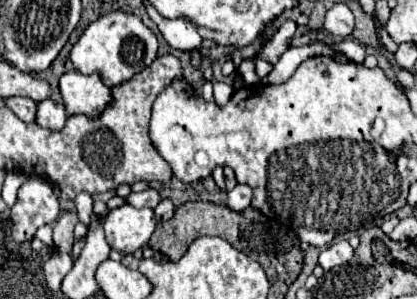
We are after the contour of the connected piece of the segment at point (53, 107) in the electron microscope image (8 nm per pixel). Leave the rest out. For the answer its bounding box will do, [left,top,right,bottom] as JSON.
[37,99,69,131]

